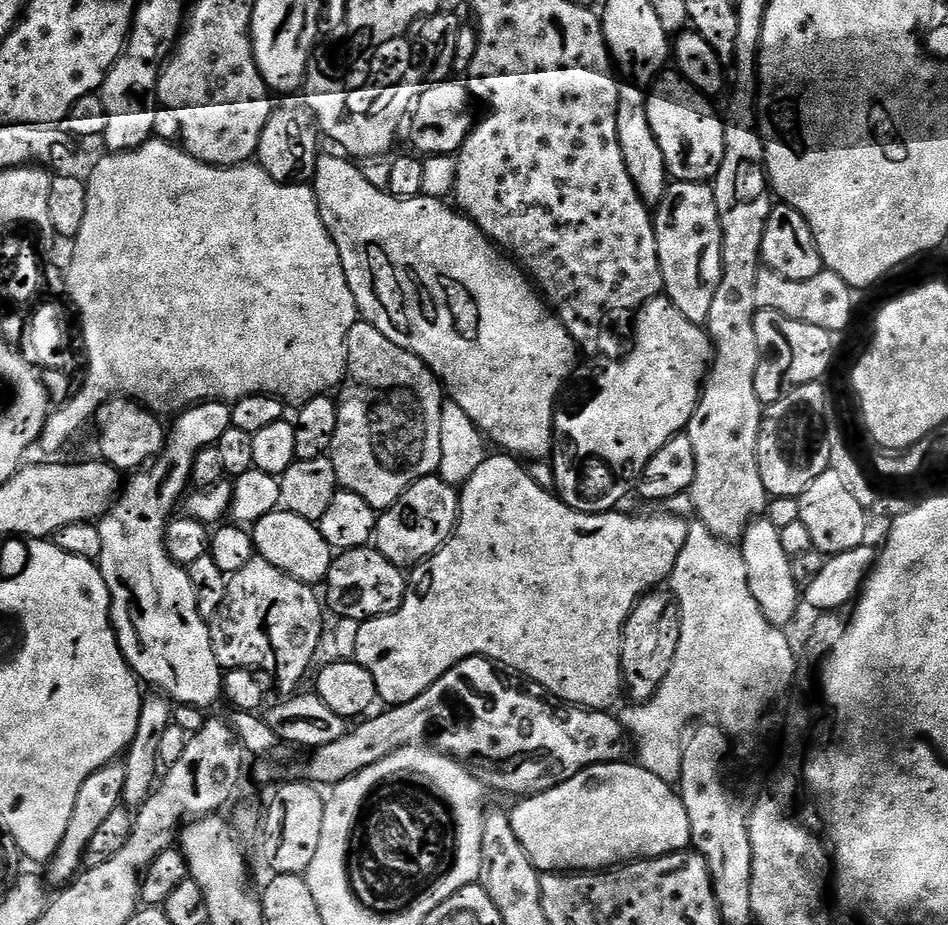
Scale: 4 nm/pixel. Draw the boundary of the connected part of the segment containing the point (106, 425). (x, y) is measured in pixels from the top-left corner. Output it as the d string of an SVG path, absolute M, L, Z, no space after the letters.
M113 398L102 404L94 417L96 432L100 435L99 455L121 474L131 474L156 459L164 450L166 428L161 417L148 411L143 404L131 398Z

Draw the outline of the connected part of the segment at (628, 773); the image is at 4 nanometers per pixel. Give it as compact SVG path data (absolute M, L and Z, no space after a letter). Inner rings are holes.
M617 762L614 764L592 764L586 770L574 774L574 778L562 781L558 786L550 790L540 792L537 796L525 796L519 801L516 809L511 809L512 826L514 834L524 841L524 849L535 868L545 872L598 872L615 868L619 865L634 860L652 860L655 856L669 856L671 852L683 852L691 845L692 835L690 834L690 817L686 814L686 806L682 806L682 798L679 791L673 785L666 783L662 778L650 774L650 770L641 768L639 763ZM627 796L636 796L636 804L556 804L556 800L624 800Z

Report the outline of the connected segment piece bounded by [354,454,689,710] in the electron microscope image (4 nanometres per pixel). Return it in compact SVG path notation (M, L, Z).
M511 454L496 455L500 456L489 455L485 458L482 462L482 466L478 466L478 470L474 470L474 474L470 474L470 478L459 489L460 510L456 517L456 528L453 530L452 536L432 555L432 557L422 561L421 564L418 564L415 568L411 569L410 575L407 577L408 590L404 594L404 605L394 614L386 614L385 616L379 616L373 620L365 620L361 623L360 629L358 630L357 650L354 659L356 663L361 664L366 670L370 670L370 678L374 678L377 697L379 697L381 701L385 700L383 703L388 706L405 704L414 698L418 698L418 694L422 694L431 684L438 682L438 678L442 678L446 674L446 670L450 670L459 660L465 660L471 656L485 656L487 660L496 661L497 665L503 666L509 670L515 670L519 675L523 676L525 680L534 681L535 684L542 686L545 692L557 701L566 704L574 704L578 708L586 708L589 710L607 709L609 707L608 703L610 703L619 692L620 695L622 692L622 677L620 674L620 635L624 629L626 618L631 614L632 608L644 593L653 591L657 586L663 585L660 584L663 580L665 583L665 581L671 577L672 571L674 570L674 562L678 558L678 554L682 554L682 546L686 546L689 521L687 519L683 520L683 518L680 517L683 515L680 514L672 514L676 516L627 516L626 513L620 512L624 510L613 510L610 512L579 512L562 503L560 497L553 494L549 489L538 486L538 482L534 482L534 478L530 478L527 467L525 467L517 457Z

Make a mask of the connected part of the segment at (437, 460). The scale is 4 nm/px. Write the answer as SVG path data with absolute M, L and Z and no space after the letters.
M363 322L350 326L346 350L348 365L338 389L338 426L330 449L336 483L343 491L366 498L372 508L383 510L398 502L401 494L414 482L439 473L442 462L442 406L446 393L440 379L418 357L402 350L402 346L394 346L394 342L390 342L382 330L374 330L374 326Z

